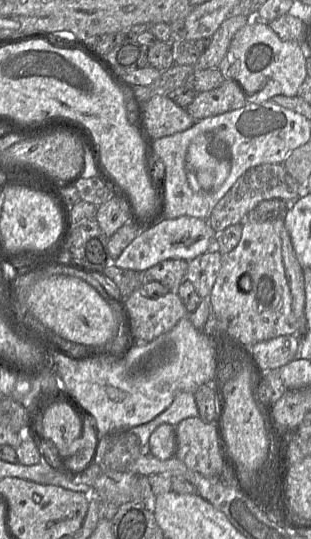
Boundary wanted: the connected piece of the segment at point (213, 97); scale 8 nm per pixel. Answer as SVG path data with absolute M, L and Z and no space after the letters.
M226 80L216 89L197 93L186 111L198 121L240 109L246 103L247 100L240 85L234 80Z

